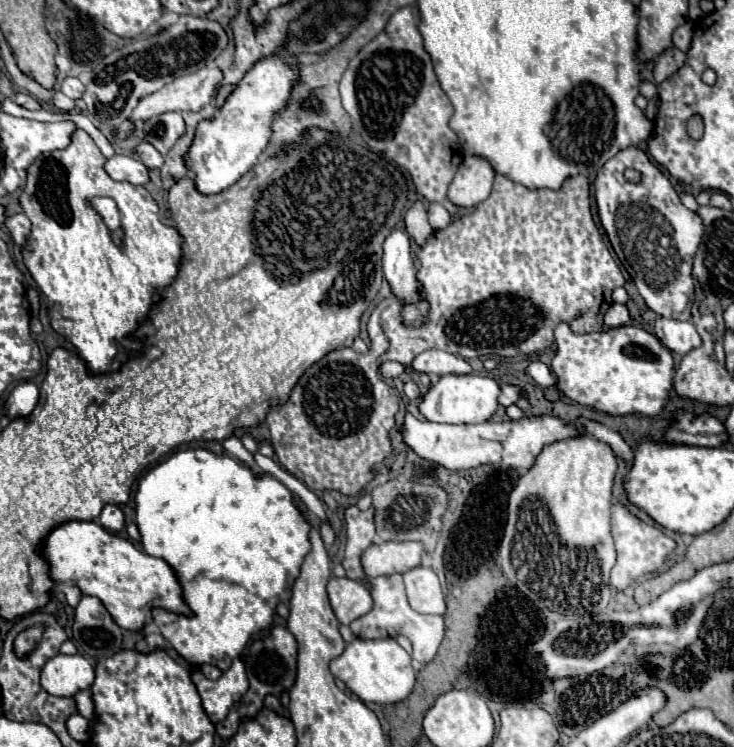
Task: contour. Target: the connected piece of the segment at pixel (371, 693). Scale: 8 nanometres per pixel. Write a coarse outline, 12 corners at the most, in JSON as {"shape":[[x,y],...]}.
{"shape":[[355,639],[331,673],[363,703],[403,701],[411,655],[395,639]]}

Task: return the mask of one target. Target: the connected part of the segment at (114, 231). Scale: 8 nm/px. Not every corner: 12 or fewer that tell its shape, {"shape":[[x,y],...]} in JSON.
{"shape":[[93,197],[89,205],[121,245],[123,227],[111,197]]}

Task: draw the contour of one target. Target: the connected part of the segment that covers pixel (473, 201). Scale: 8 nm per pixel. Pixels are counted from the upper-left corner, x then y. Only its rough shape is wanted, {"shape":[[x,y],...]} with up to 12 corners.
{"shape":[[465,155],[449,201],[475,207],[491,193],[495,169]]}

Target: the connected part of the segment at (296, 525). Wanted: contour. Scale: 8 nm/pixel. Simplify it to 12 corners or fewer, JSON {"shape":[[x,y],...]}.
{"shape":[[177,451],[139,481],[145,553],[195,613],[155,625],[225,671],[311,551],[293,491]]}

